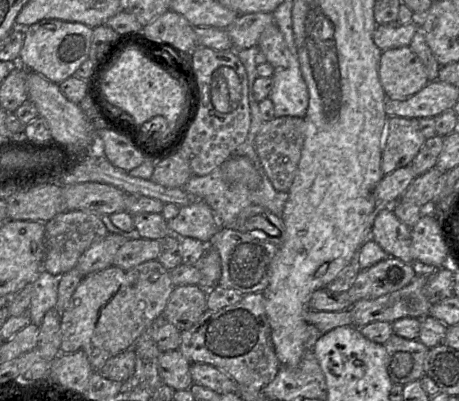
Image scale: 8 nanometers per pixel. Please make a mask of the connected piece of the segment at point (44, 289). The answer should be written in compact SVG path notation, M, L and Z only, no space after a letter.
M41 269L32 282L33 297L28 308L28 316L31 323L40 327L45 313L55 307L57 290L62 276L63 274L52 275Z

